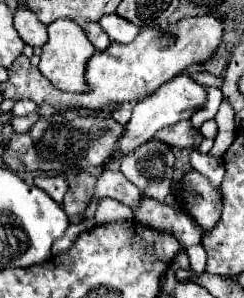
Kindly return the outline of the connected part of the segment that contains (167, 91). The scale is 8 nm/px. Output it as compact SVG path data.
M181 73L181 75L173 77L173 81L161 85L151 97L135 103L133 117L125 125L125 133L123 133L121 141L119 141L119 155L131 153L141 143L149 141L159 129L169 127L169 125L175 125L175 123L179 123L183 119L189 119L197 109L201 109L205 105L205 97L207 97L205 89L189 73Z

